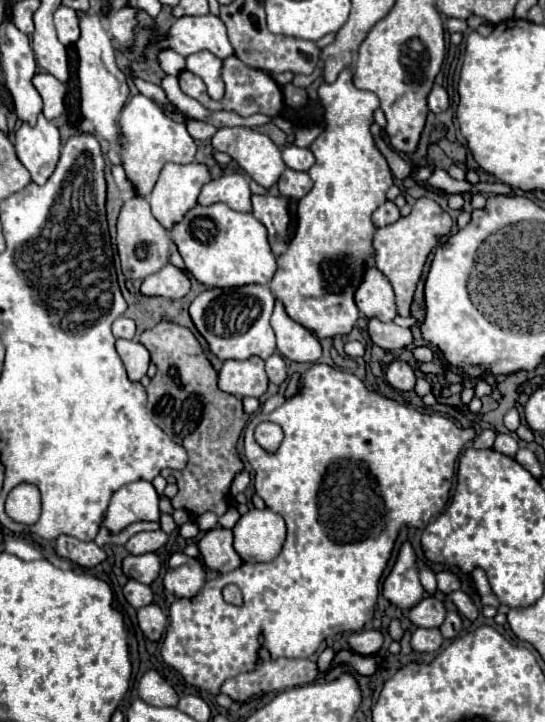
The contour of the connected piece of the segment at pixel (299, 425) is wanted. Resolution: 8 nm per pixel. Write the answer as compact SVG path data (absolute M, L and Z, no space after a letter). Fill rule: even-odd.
M313 364L307 374L303 376L303 384L299 388L299 392L291 398L285 400L285 404L277 410L273 410L271 414L253 414L247 428L245 428L245 458L247 462L253 466L255 470L255 492L257 496L261 496L267 504L267 508L271 508L273 512L281 514L285 518L285 524L287 524L287 540L283 544L283 550L281 554L273 560L273 562L267 562L267 564L255 564L255 562L245 562L243 566L239 566L237 570L233 572L227 572L227 574L221 574L219 578L215 580L209 580L203 590L193 598L193 600L187 600L187 598L179 598L171 610L169 610L169 628L167 628L167 634L163 638L163 646L161 646L161 656L163 660L175 668L183 678L185 682L197 686L197 688L205 688L209 690L211 694L217 694L221 684L229 678L235 678L237 674L241 672L247 672L247 670L253 670L255 668L255 660L257 660L257 650L259 650L259 634L263 632L265 636L265 646L267 650L271 652L271 658L279 658L279 656L285 656L285 658L309 658L317 652L319 644L333 636L333 634L341 634L341 632L357 632L361 630L367 620L373 618L373 610L375 610L375 604L377 604L377 598L379 598L379 582L381 582L381 576L383 576L383 570L387 568L387 562L391 558L391 552L393 552L393 544L399 536L399 530L403 526L413 526L413 528L425 528L427 522L437 516L445 504L449 502L449 492L451 492L451 486L453 486L453 476L455 476L455 462L461 454L461 450L475 438L475 430L473 428L459 428L451 418L447 416L441 416L437 412L433 414L423 414L423 412L417 412L415 408L409 408L401 402L395 402L391 398L387 398L385 394L379 394L379 392L369 392L365 388L365 384L355 376L355 374L349 374L349 372L343 372L339 368L333 368L333 366L327 366L327 364ZM263 420L269 420L269 422L275 422L283 428L283 442L279 446L279 450L275 452L267 452L265 448L261 448L255 438L253 438L253 430L255 430L255 422L263 422ZM227 584L237 584L243 592L243 600L245 604L243 606L233 606L233 604L227 604L221 596L221 590L227 586Z

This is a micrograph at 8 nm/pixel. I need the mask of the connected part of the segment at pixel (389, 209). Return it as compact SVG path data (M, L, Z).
M387 200L385 204L381 204L375 214L373 214L373 224L379 228L379 226L387 226L387 224L393 224L399 220L399 208L395 206L395 202Z

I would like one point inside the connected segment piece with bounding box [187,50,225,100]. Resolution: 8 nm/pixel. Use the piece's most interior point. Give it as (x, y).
(204, 64)

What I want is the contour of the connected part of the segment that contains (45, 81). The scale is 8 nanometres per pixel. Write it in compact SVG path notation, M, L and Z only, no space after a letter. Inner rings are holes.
M37 74L33 78L35 88L39 90L41 98L43 98L43 114L47 120L55 120L65 112L65 90L66 84L59 82L55 76L51 74Z

